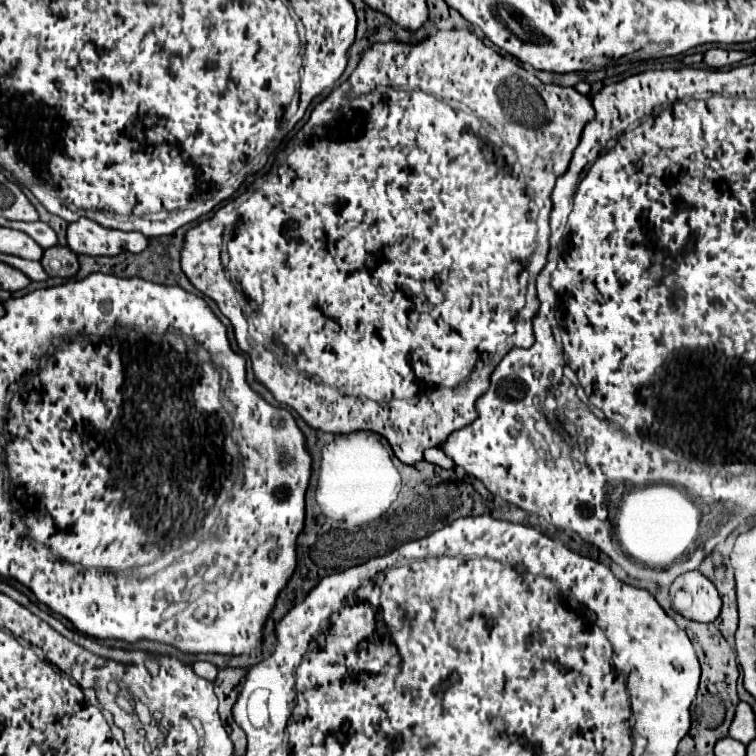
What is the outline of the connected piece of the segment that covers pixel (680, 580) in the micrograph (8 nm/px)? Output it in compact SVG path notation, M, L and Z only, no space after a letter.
M700 570L680 574L670 586L670 600L676 612L696 622L716 620L722 608L716 586Z

